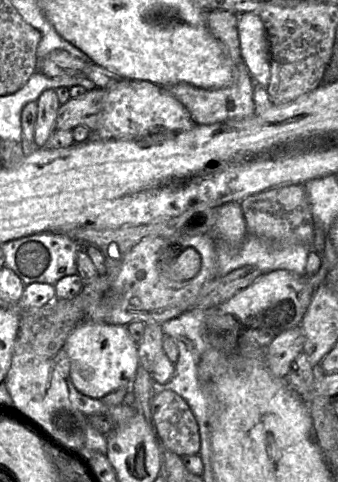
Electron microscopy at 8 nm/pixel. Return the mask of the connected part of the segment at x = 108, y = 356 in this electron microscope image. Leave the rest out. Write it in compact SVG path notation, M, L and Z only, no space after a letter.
M82 323L69 334L63 350L70 359L69 379L80 393L95 399L103 399L121 387L131 389L140 365L138 345L126 325Z

